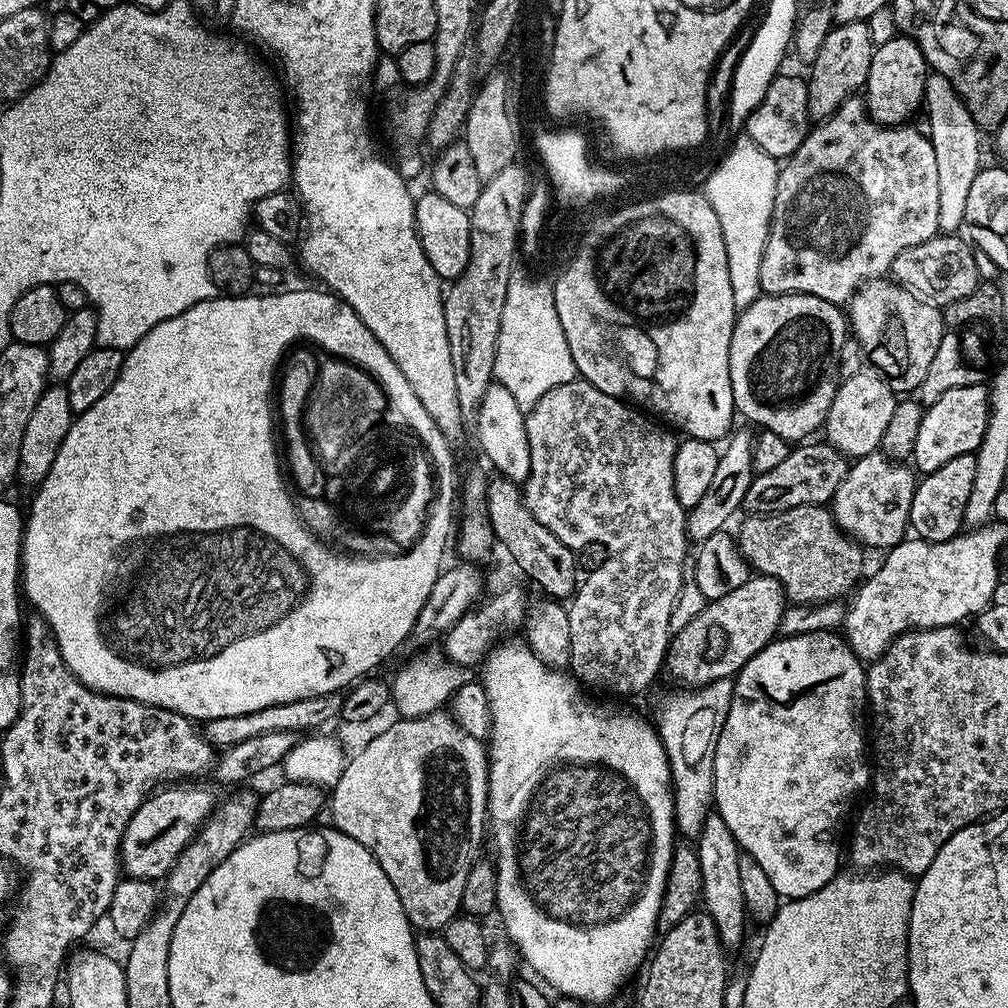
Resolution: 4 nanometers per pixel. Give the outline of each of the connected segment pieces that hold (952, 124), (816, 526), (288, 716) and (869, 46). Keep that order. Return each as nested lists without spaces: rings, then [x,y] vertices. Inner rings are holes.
[[[932,74],[924,81],[924,104],[926,109],[928,108],[926,132],[931,139],[934,158],[938,165],[938,226],[941,233],[956,234],[965,227],[966,198],[970,195],[970,186],[974,178],[979,176],[982,167],[982,129],[974,122],[963,98],[944,76]]]
[[[823,504],[748,514],[743,518],[740,533],[735,533],[734,539],[745,562],[759,575],[779,582],[792,604],[815,606],[840,600],[843,592],[851,593],[865,575],[865,549],[836,525],[836,519]]]
[[[340,692],[322,694],[314,698],[298,698],[298,702],[282,702],[274,706],[266,706],[266,710],[254,710],[250,714],[234,714],[230,718],[214,718],[203,721],[204,737],[217,749],[232,748],[238,742],[246,742],[246,738],[258,738],[258,734],[274,734],[275,732],[295,732],[308,734],[320,730],[323,724],[336,720],[340,715],[340,707],[344,697]]]
[[[865,22],[836,24],[826,34],[826,42],[822,42],[822,50],[818,50],[818,58],[810,65],[807,73],[808,81],[808,114],[813,121],[819,122],[826,116],[832,116],[842,102],[857,95],[867,85],[874,45],[870,38],[870,30]]]

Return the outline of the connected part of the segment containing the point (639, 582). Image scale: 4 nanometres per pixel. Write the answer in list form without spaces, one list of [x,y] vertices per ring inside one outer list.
[[[583,378],[571,380],[562,386],[555,387],[544,395],[534,407],[527,409],[524,417],[526,426],[526,438],[530,444],[530,472],[528,479],[522,485],[524,504],[534,514],[534,518],[554,538],[558,538],[568,548],[579,550],[587,543],[600,543],[605,546],[606,560],[596,570],[587,573],[577,585],[573,593],[569,610],[564,609],[563,603],[551,598],[539,598],[532,600],[528,605],[528,611],[524,613],[522,625],[523,639],[528,649],[537,656],[540,661],[551,668],[567,669],[570,663],[571,673],[587,687],[594,686],[616,694],[636,694],[646,689],[663,669],[667,659],[667,650],[670,643],[669,620],[673,606],[681,591],[683,584],[682,562],[688,553],[687,539],[687,513],[686,509],[678,502],[676,491],[673,486],[673,458],[676,453],[677,439],[667,427],[646,415],[643,411],[632,407],[629,403],[613,398],[612,395],[604,394],[593,384]]]

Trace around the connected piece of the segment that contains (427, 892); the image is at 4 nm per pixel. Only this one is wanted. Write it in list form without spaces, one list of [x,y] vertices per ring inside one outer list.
[[[439,710],[422,717],[397,719],[397,724],[380,732],[356,757],[349,759],[342,770],[342,778],[330,789],[330,805],[334,810],[334,827],[342,834],[354,838],[386,870],[386,878],[390,878],[390,886],[398,890],[398,898],[402,902],[402,910],[411,922],[413,929],[420,932],[440,932],[461,911],[462,886],[466,886],[466,874],[470,874],[470,866],[481,851],[480,839],[486,836],[486,817],[488,815],[488,753],[485,745],[474,739],[447,711]]]

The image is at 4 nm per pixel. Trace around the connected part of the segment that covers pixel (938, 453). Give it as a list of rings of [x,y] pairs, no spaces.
[[[984,384],[946,390],[938,402],[925,407],[922,426],[918,426],[918,442],[914,442],[911,455],[911,459],[916,460],[915,471],[927,474],[938,470],[938,466],[946,466],[946,462],[950,462],[950,458],[958,458],[958,454],[975,453],[986,434],[987,421],[988,388]]]

